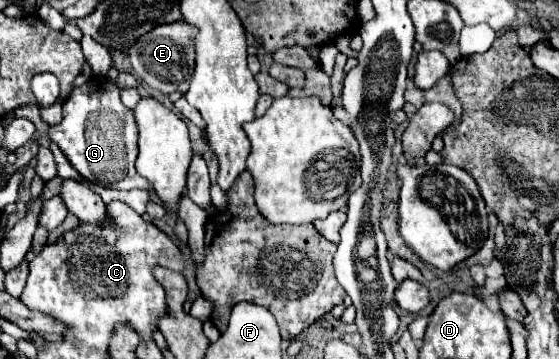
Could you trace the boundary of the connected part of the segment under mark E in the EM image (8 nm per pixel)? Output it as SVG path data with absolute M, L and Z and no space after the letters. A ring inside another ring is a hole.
M187 21L155 27L129 49L129 59L135 73L153 89L161 93L185 91L185 83L191 81L195 69L195 33L197 29Z

